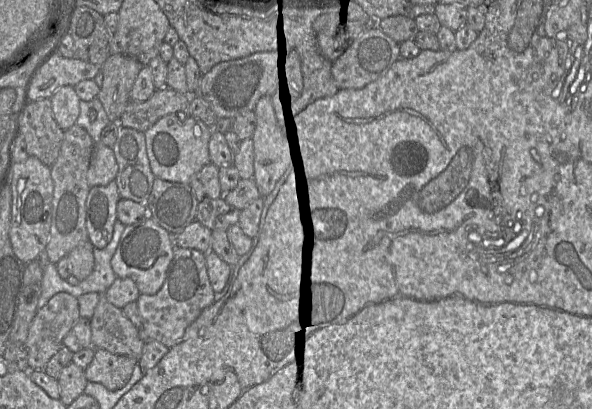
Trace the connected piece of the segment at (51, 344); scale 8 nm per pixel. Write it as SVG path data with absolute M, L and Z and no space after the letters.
M66 293L55 294L33 318L27 337L27 361L30 369L44 369L47 362L61 349L63 339L80 319L78 298Z

